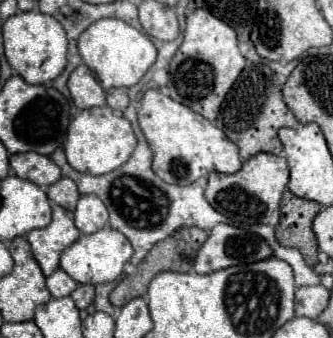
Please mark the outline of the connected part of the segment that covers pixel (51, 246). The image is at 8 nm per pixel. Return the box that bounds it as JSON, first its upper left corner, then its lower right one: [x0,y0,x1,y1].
[27,203,79,277]

